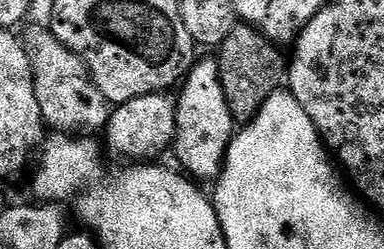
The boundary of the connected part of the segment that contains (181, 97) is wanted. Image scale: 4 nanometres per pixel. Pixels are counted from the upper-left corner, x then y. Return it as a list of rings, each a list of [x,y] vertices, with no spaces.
[[[201,58],[195,62],[179,90],[176,102],[177,133],[172,149],[179,166],[195,180],[215,180],[221,174],[236,129],[236,120],[227,103],[215,58]]]

